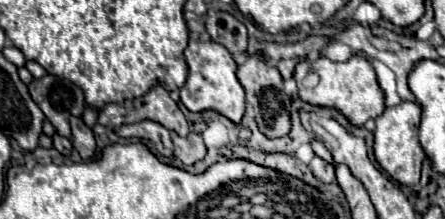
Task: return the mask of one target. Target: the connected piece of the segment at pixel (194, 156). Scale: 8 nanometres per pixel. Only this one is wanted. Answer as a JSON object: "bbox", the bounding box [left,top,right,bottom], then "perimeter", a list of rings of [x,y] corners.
{"bbox":[171,132,207,166],"perimeter":[[[191,132],[185,138],[179,138],[177,134],[173,134],[171,138],[173,138],[173,144],[175,144],[175,156],[183,164],[191,166],[191,164],[195,164],[195,162],[199,162],[199,160],[205,158],[207,148],[205,148],[205,142],[203,142],[203,138],[199,134]]]}

